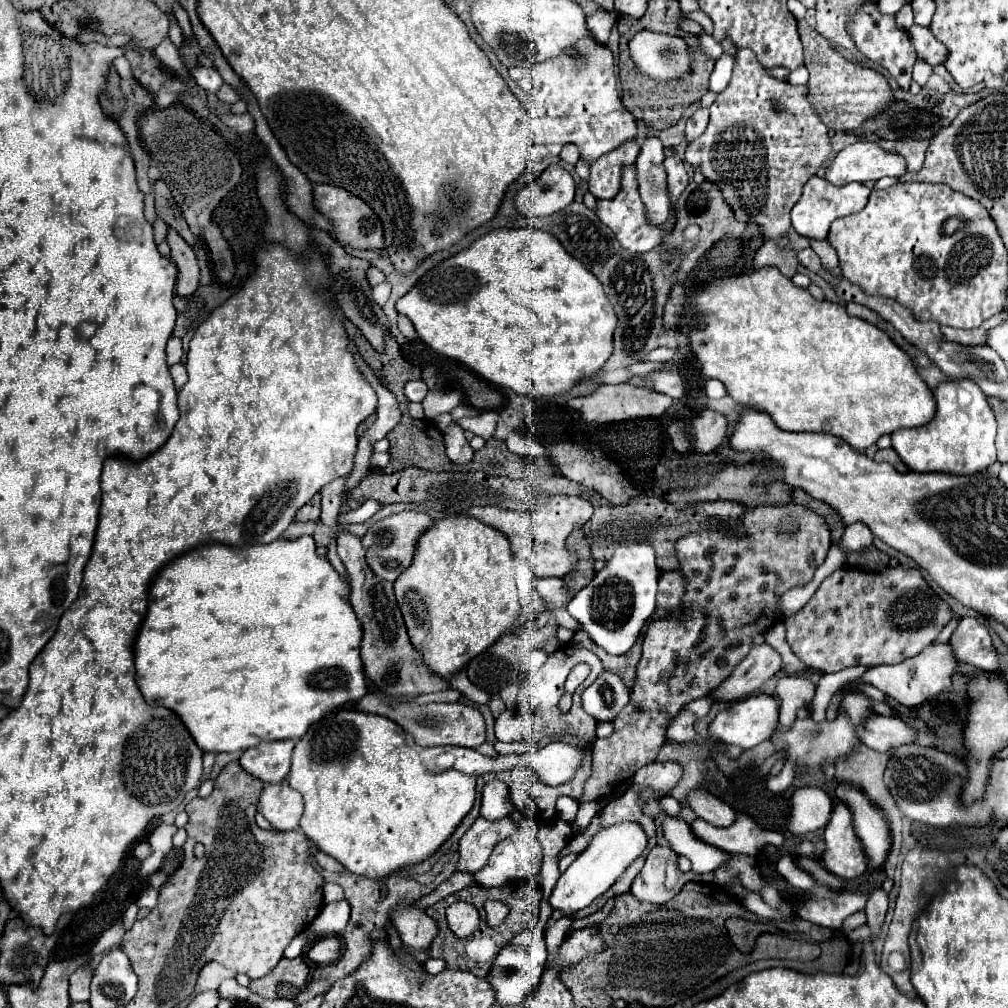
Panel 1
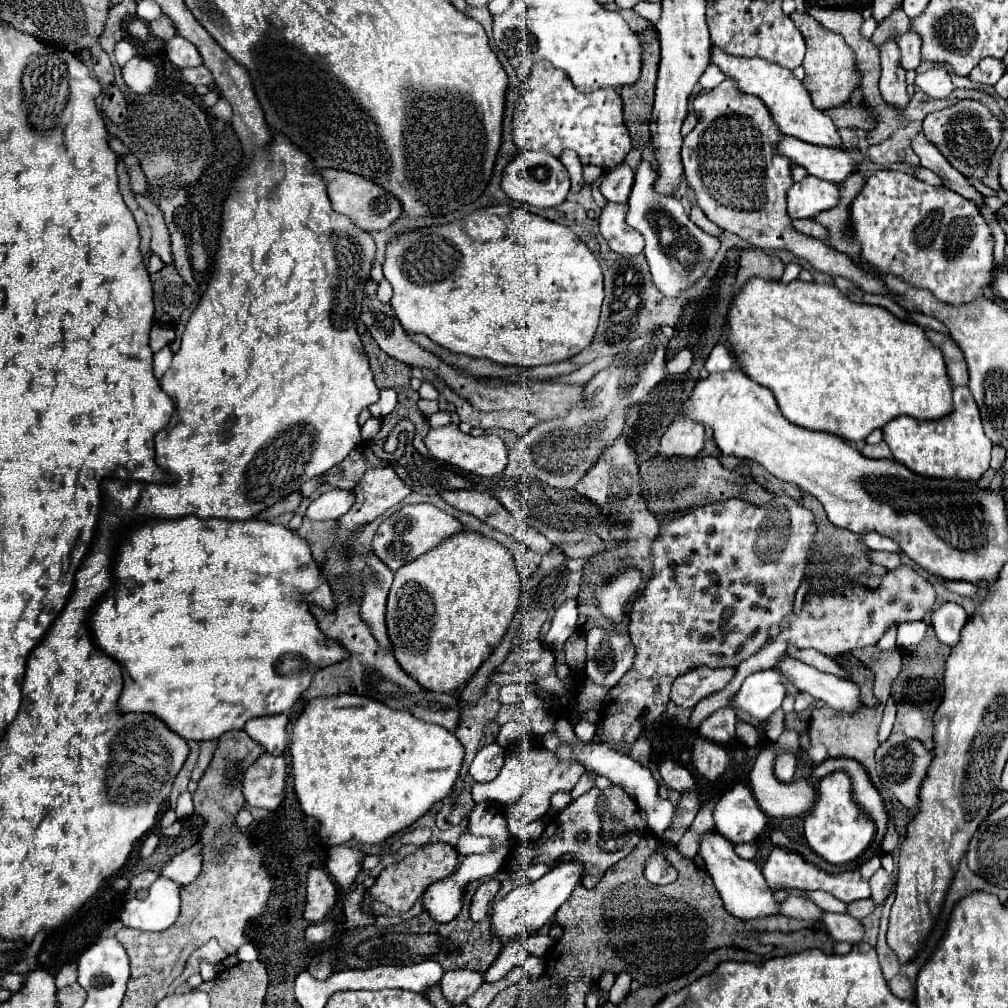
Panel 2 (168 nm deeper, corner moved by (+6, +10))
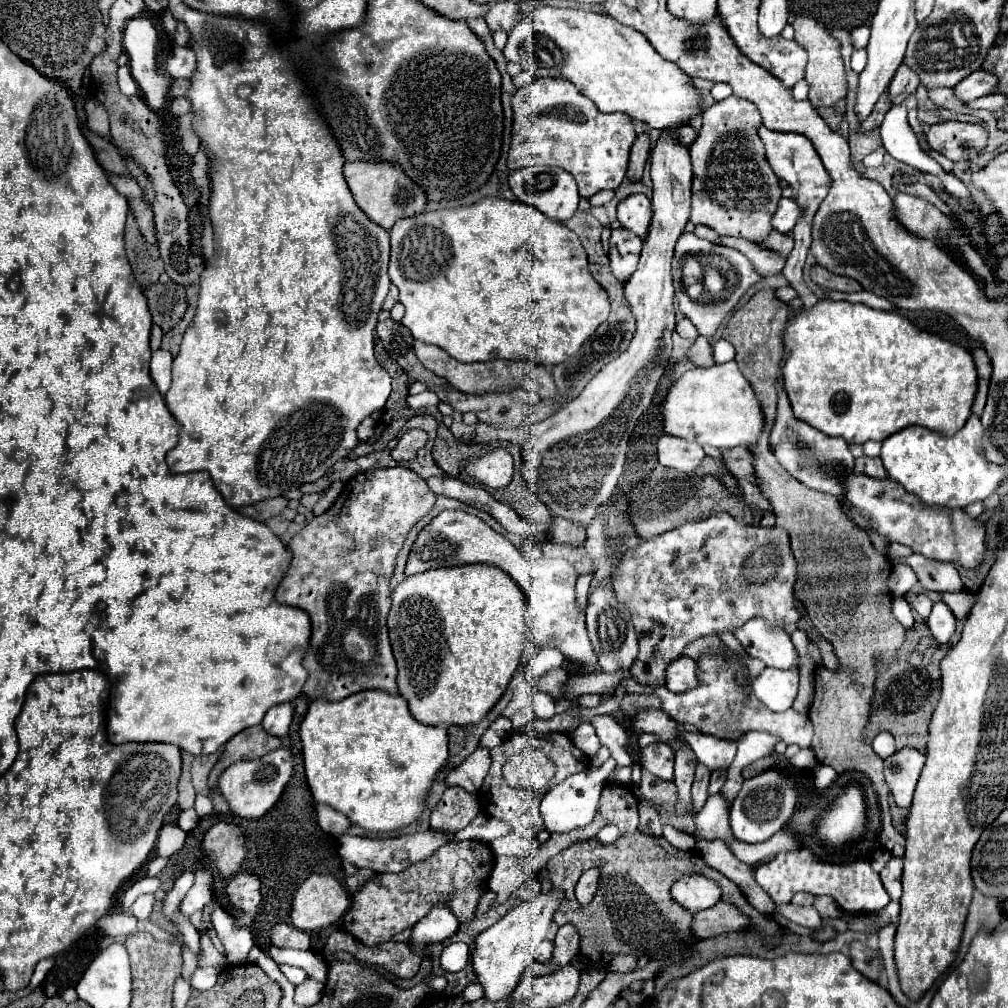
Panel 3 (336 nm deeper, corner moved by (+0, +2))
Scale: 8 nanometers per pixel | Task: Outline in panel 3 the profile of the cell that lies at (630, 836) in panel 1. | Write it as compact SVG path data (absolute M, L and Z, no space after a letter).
M552 889L550 893L540 893L536 899L516 905L506 917L494 923L490 929L482 931L476 937L476 945L472 951L472 967L476 973L476 981L482 985L486 1001L500 1001L514 993L520 975L534 959L536 945L546 939L548 927L552 923L554 911L562 903L562 893Z

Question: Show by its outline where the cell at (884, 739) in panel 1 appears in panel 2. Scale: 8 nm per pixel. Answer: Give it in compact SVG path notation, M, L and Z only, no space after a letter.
M784 655L778 661L782 673L790 683L794 683L800 691L810 693L814 699L824 701L836 711L844 713L858 713L860 711L860 689L852 681L838 679L834 675L826 675L816 671L810 665L804 665L802 661Z

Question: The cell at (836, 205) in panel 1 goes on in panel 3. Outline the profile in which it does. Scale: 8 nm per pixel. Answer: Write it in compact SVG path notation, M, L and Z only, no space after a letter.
M782 197L782 199L778 201L778 209L776 209L774 217L772 217L774 229L776 229L778 233L788 233L790 229L794 229L796 221L798 221L798 217L800 217L798 211L800 211L800 209L798 209L796 199L786 199L786 197Z

